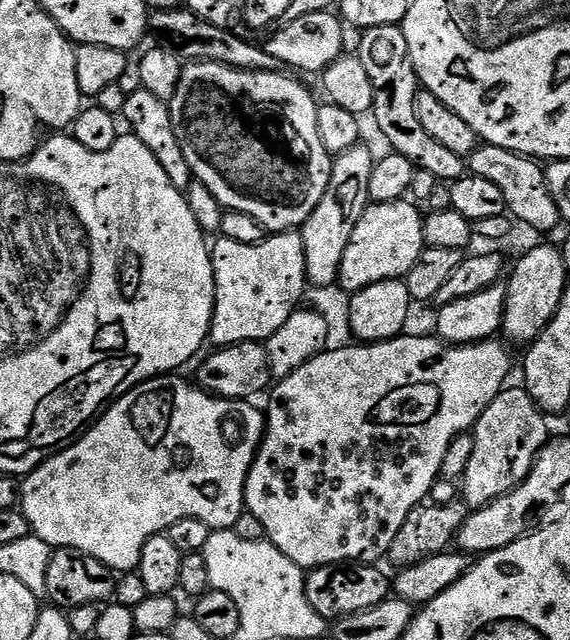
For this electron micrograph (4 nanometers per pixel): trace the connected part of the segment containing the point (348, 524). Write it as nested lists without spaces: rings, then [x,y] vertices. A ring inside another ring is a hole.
[[[433,335],[409,336],[392,337],[389,341],[352,343],[346,349],[330,347],[299,367],[295,375],[282,377],[279,383],[272,386],[273,398],[269,401],[269,409],[267,408],[265,440],[257,450],[257,457],[245,484],[245,508],[251,515],[255,515],[255,519],[259,519],[259,523],[263,523],[267,540],[279,551],[283,551],[287,559],[306,571],[315,570],[320,565],[380,562],[380,557],[382,560],[388,554],[391,543],[395,543],[395,535],[399,535],[399,527],[403,527],[407,515],[411,515],[411,511],[428,498],[434,483],[441,477],[443,455],[447,455],[447,447],[451,447],[459,434],[470,432],[483,411],[487,411],[490,403],[506,388],[508,381],[505,380],[509,377],[513,357],[504,349],[506,346],[500,340],[479,341],[476,345],[451,345]]]

